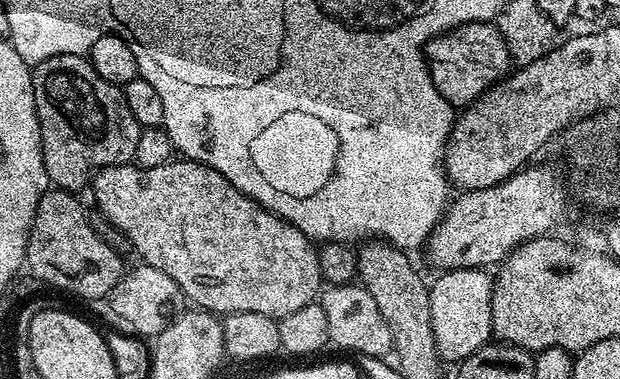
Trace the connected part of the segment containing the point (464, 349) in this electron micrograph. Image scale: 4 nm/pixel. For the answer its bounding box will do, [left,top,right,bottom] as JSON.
[430,268,493,362]

